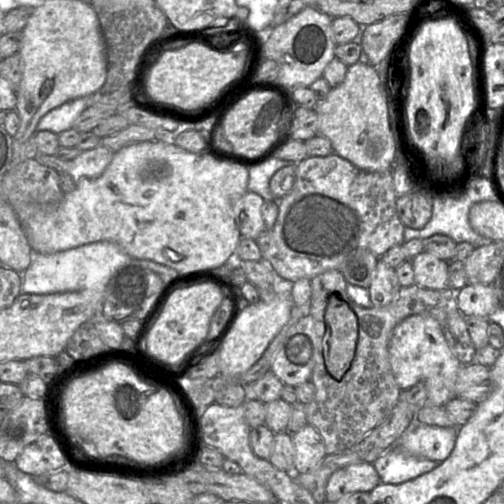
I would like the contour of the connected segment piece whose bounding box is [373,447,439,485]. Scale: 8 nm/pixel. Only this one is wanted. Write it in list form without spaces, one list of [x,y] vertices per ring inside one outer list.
[[[395,447],[386,451],[373,463],[381,483],[402,484],[435,469],[439,463],[412,456]]]

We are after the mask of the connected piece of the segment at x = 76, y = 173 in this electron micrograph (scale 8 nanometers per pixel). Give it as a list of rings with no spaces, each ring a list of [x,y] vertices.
[[[99,145],[92,150],[83,151],[78,157],[72,160],[61,160],[56,156],[47,156],[41,153],[38,153],[34,160],[58,172],[68,173],[75,179],[77,185],[80,179],[101,176],[111,163],[113,155],[113,151]]]

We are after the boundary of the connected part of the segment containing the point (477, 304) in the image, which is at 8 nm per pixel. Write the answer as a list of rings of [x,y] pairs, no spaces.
[[[467,284],[456,292],[457,305],[463,316],[488,318],[499,306],[493,285]]]

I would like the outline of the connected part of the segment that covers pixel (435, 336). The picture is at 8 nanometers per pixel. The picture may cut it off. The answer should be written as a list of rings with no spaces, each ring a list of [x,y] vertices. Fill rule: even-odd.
[[[415,314],[401,321],[390,339],[389,359],[396,383],[402,391],[424,382],[427,404],[441,407],[457,397],[456,380],[463,364],[450,349],[443,328],[435,318],[426,314]]]

